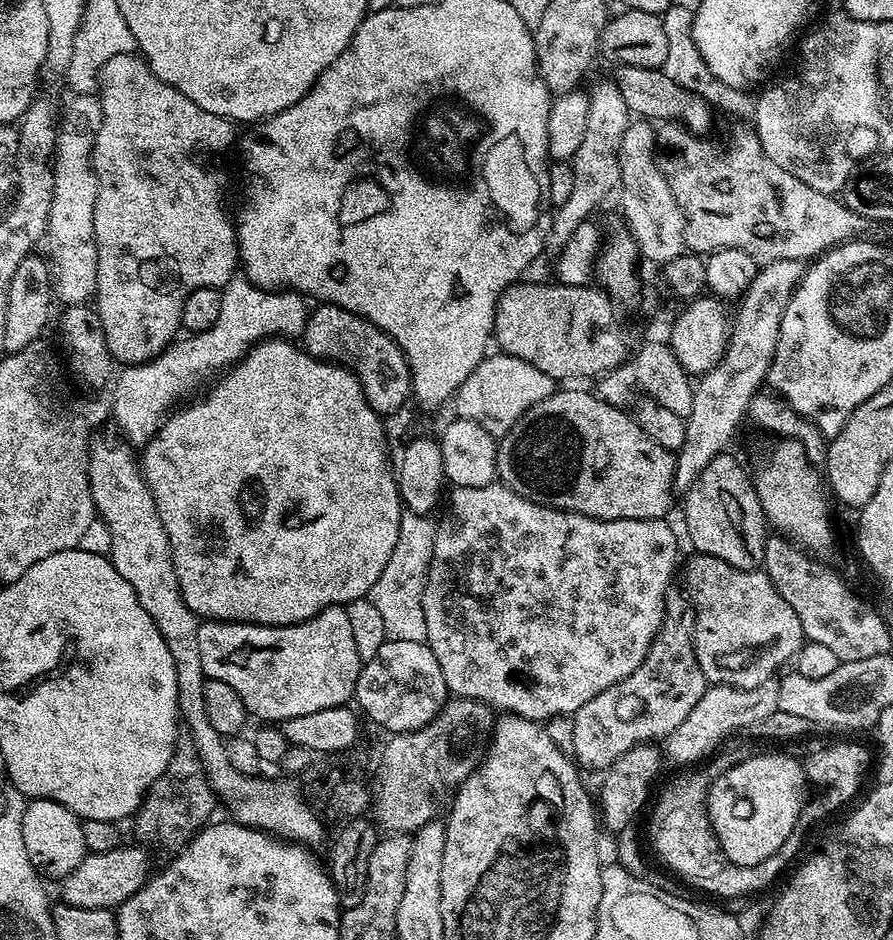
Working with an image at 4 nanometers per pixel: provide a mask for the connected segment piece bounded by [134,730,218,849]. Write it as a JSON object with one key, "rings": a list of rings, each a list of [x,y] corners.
{"rings":[[[187,730],[181,731],[177,735],[166,770],[162,770],[159,778],[150,785],[144,794],[144,801],[134,813],[136,836],[140,839],[137,841],[148,846],[161,844],[164,848],[173,847],[172,849],[183,846],[213,819],[212,807],[217,807],[217,804],[210,782],[206,778],[206,770],[202,766],[202,758],[198,758],[194,738]]]}

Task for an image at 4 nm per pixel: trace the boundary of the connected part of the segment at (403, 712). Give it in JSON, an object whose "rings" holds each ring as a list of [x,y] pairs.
{"rings":[[[387,639],[379,648],[374,658],[363,661],[360,677],[356,683],[354,704],[365,717],[369,716],[380,728],[385,728],[385,733],[413,732],[426,726],[435,718],[450,699],[446,686],[446,678],[442,678],[442,666],[438,666],[438,658],[428,649],[427,643],[398,642]]]}

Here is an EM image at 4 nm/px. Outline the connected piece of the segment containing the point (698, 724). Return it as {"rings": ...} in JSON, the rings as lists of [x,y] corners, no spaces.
{"rings":[[[772,682],[757,688],[735,688],[729,684],[711,685],[702,694],[702,698],[698,698],[686,722],[682,722],[682,726],[678,726],[678,730],[671,732],[663,741],[662,748],[667,759],[669,756],[674,763],[684,764],[680,766],[699,765],[705,758],[711,757],[729,736],[747,729],[749,724],[758,722],[758,718],[767,718],[777,712],[780,703],[776,690],[777,685]]]}

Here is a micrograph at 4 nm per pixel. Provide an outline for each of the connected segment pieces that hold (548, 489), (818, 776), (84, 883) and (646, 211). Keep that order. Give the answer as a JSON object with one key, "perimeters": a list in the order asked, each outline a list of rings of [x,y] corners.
{"perimeters":[[[[568,386],[563,390],[553,392],[550,398],[538,402],[514,426],[509,432],[499,437],[496,450],[496,474],[499,483],[505,484],[510,490],[514,490],[519,496],[524,496],[535,504],[545,504],[548,508],[560,508],[563,512],[577,512],[583,516],[589,516],[595,520],[662,520],[669,514],[668,507],[672,504],[672,492],[674,493],[674,477],[676,474],[676,457],[669,449],[662,447],[654,438],[645,434],[644,429],[636,423],[631,415],[623,411],[623,407],[615,404],[607,404],[599,396],[591,391],[579,392],[578,389]]],[[[828,744],[825,748],[810,753],[808,760],[803,761],[803,765],[807,783],[811,787],[812,784],[816,787],[816,793],[813,796],[811,793],[807,797],[804,808],[800,811],[798,822],[788,839],[789,845],[795,845],[798,848],[803,846],[804,835],[807,834],[811,824],[818,823],[823,816],[830,815],[835,808],[848,803],[851,805],[857,799],[856,791],[859,790],[860,783],[863,782],[864,775],[868,772],[868,752],[860,744]]],[[[121,846],[114,850],[106,850],[106,854],[88,852],[84,860],[78,862],[78,866],[74,866],[74,870],[62,881],[63,903],[83,908],[119,909],[121,904],[128,901],[150,879],[150,871],[148,872],[149,849],[144,846],[136,847],[140,848]]],[[[648,122],[641,123],[641,128],[636,124],[639,123],[629,123],[618,150],[620,208],[624,211],[623,223],[636,240],[641,257],[663,266],[685,255],[684,215],[660,169],[657,129]]]]}

